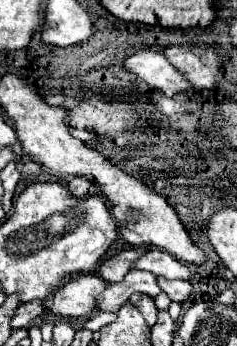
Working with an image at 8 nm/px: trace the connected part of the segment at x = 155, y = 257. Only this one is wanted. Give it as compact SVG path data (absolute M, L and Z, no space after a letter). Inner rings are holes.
M149 249L139 261L133 265L135 269L151 271L153 275L161 275L167 279L191 279L191 267L183 261L175 259L173 255L167 255L159 249Z

